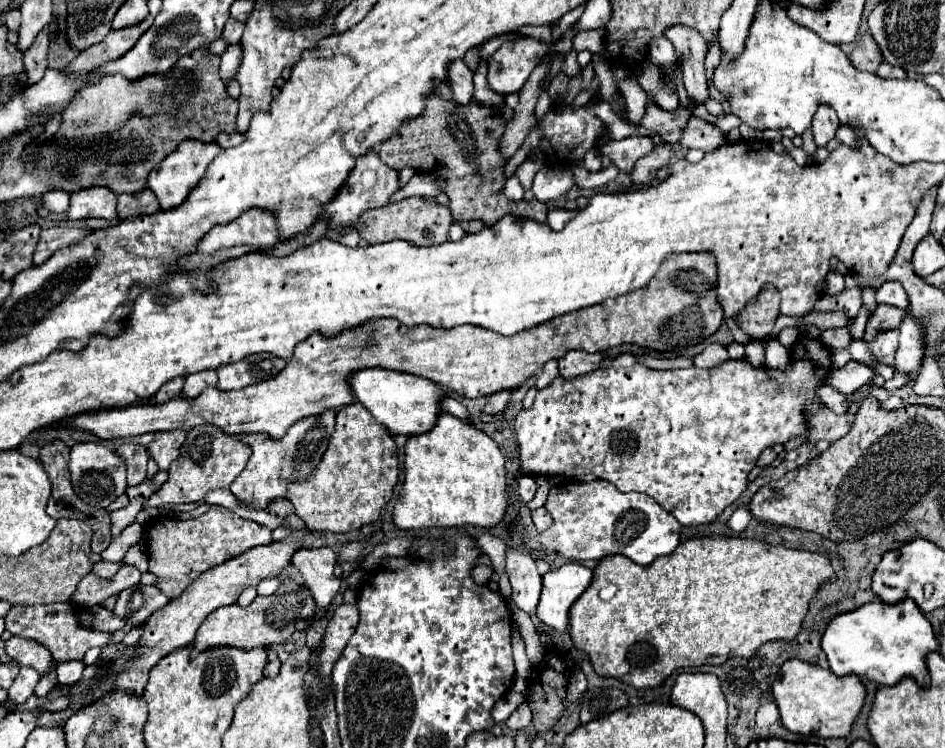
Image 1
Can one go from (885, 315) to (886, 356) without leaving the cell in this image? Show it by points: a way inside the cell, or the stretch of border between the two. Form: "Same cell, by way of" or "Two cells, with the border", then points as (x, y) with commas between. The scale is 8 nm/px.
Two cells, with the border (867, 343), (872, 343), (873, 341), (875, 341), (875, 337), (879, 333), (888, 330), (899, 329)

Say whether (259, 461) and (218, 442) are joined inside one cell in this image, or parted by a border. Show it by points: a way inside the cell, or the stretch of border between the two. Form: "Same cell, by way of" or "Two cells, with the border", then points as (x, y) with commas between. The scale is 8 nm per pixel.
Two cells, with the border (228, 489), (232, 485), (232, 482), (236, 481), (236, 478), (240, 475), (240, 472), (244, 470), (251, 456), (251, 448), (241, 439), (241, 435)

